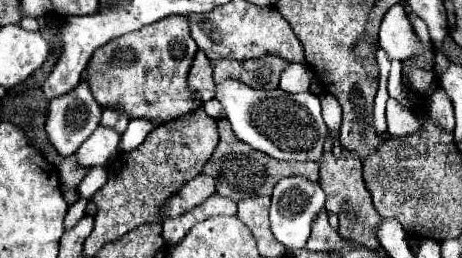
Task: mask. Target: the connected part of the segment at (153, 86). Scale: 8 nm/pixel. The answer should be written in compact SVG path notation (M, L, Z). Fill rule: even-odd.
M167 16L159 22L143 26L141 30L135 30L135 32L123 34L103 44L101 48L97 48L87 66L87 84L101 108L123 110L131 120L145 118L157 126L167 124L201 106L201 100L195 98L187 82L191 64L185 64L185 58L191 60L195 58L195 54L197 54L197 46L189 34L189 22L185 20L185 16Z

